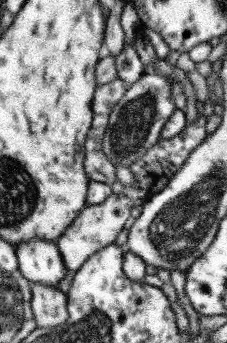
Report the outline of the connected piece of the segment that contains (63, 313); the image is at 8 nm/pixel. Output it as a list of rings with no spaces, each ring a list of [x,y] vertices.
[[[31,284],[29,307],[36,327],[56,327],[67,319],[66,295],[57,288]]]

